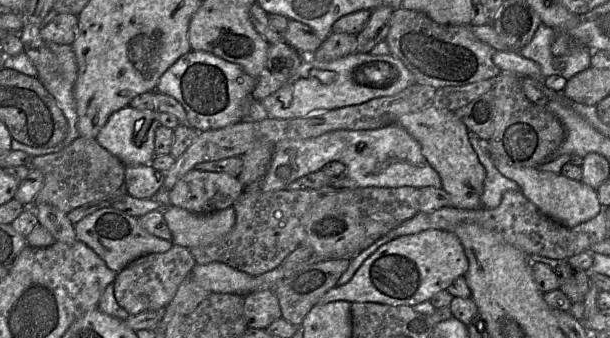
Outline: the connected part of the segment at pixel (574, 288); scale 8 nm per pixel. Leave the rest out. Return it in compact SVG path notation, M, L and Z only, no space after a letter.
M566 260L560 261L552 268L558 276L561 290L574 304L583 302L590 287L590 271L582 271L573 268Z

